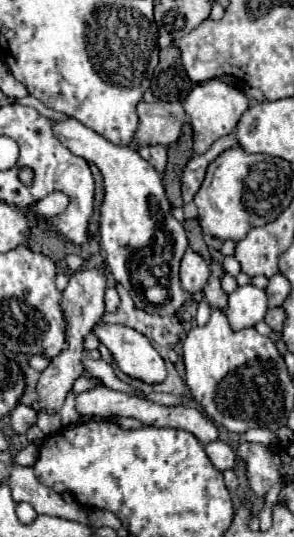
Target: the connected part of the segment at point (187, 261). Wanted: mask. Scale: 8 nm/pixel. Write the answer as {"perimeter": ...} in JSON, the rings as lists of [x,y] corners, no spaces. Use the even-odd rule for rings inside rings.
{"perimeter":[[[187,249],[185,257],[181,261],[181,285],[183,285],[183,289],[191,295],[203,291],[209,275],[211,275],[211,271],[209,271],[207,261],[201,255],[197,255],[195,251]]]}

